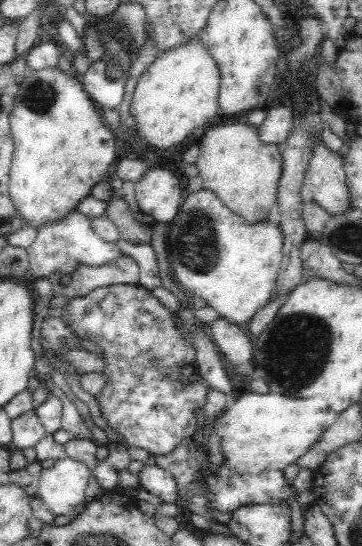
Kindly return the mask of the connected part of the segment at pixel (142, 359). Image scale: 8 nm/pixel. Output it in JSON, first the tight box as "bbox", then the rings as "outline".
{"bbox":[61,284,210,455],"outline":[[[110,284],[109,286],[100,286],[94,288],[91,292],[85,294],[85,296],[78,296],[69,299],[65,304],[65,310],[61,314],[63,321],[67,321],[69,329],[75,333],[76,337],[81,337],[89,342],[93,342],[99,350],[101,350],[101,358],[105,361],[105,370],[103,370],[103,376],[106,376],[105,386],[100,393],[95,396],[99,402],[99,409],[102,412],[102,416],[105,418],[107,424],[119,432],[120,436],[124,438],[131,446],[137,446],[144,448],[149,452],[149,455],[167,455],[177,444],[181,443],[182,440],[193,436],[197,429],[197,414],[198,410],[203,410],[207,401],[207,394],[210,390],[210,385],[206,380],[197,372],[196,367],[196,350],[190,342],[184,338],[184,334],[178,330],[176,320],[174,320],[171,311],[159,302],[159,298],[153,296],[149,289],[139,284]]]}

